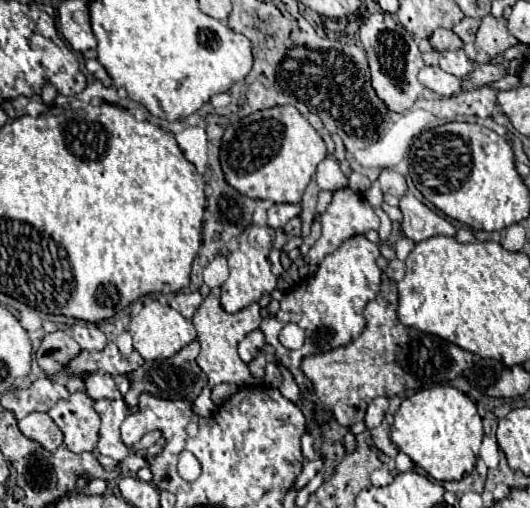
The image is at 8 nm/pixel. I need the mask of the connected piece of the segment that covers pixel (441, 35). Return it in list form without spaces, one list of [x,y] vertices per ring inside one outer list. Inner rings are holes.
[[[436,29],[434,35],[430,37],[430,43],[436,51],[446,51],[446,49],[462,49],[464,43],[460,41],[460,37],[456,37],[454,31],[448,29]]]

